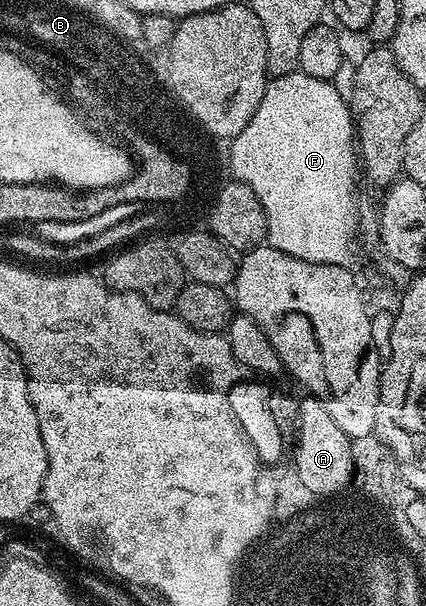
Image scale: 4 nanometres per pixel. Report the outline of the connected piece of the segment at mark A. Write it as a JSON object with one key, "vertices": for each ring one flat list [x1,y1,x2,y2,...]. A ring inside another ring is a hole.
{"vertices":[[303,395,298,404,298,446,294,450,292,470,302,474,301,481,310,485,316,493,334,498,341,483,345,483,350,469,356,465,356,448,348,434,336,426,332,414,315,396]]}

